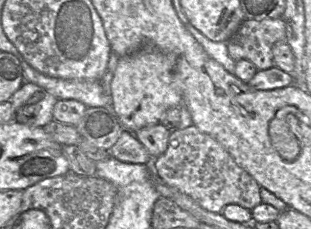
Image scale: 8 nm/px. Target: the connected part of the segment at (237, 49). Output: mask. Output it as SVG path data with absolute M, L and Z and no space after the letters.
M283 19L244 20L234 35L226 42L229 56L236 62L248 60L257 70L262 71L274 66L272 48L275 43L286 41L286 28Z

